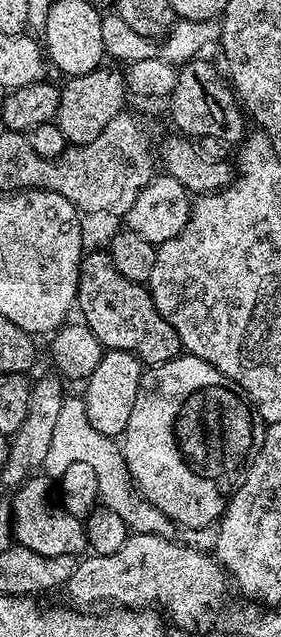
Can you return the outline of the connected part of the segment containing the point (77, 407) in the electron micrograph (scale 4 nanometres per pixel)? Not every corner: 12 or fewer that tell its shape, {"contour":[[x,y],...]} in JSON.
{"contour":[[68,397],[43,470],[95,470],[99,504],[133,534],[211,552],[217,526],[180,526],[141,501],[125,452]]}

